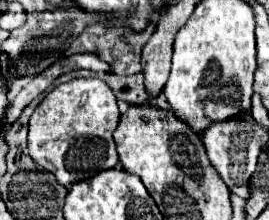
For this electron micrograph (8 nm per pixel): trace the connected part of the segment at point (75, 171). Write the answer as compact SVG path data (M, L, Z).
M72 79L54 87L30 117L28 151L36 165L56 175L64 187L86 181L100 171L118 165L112 133L120 121L120 111L112 89L100 79Z

